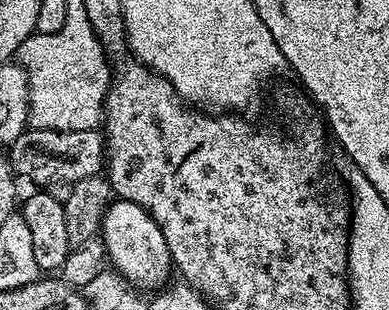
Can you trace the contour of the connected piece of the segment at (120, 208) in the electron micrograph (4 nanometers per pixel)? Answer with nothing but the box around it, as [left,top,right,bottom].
[99,198,174,288]

